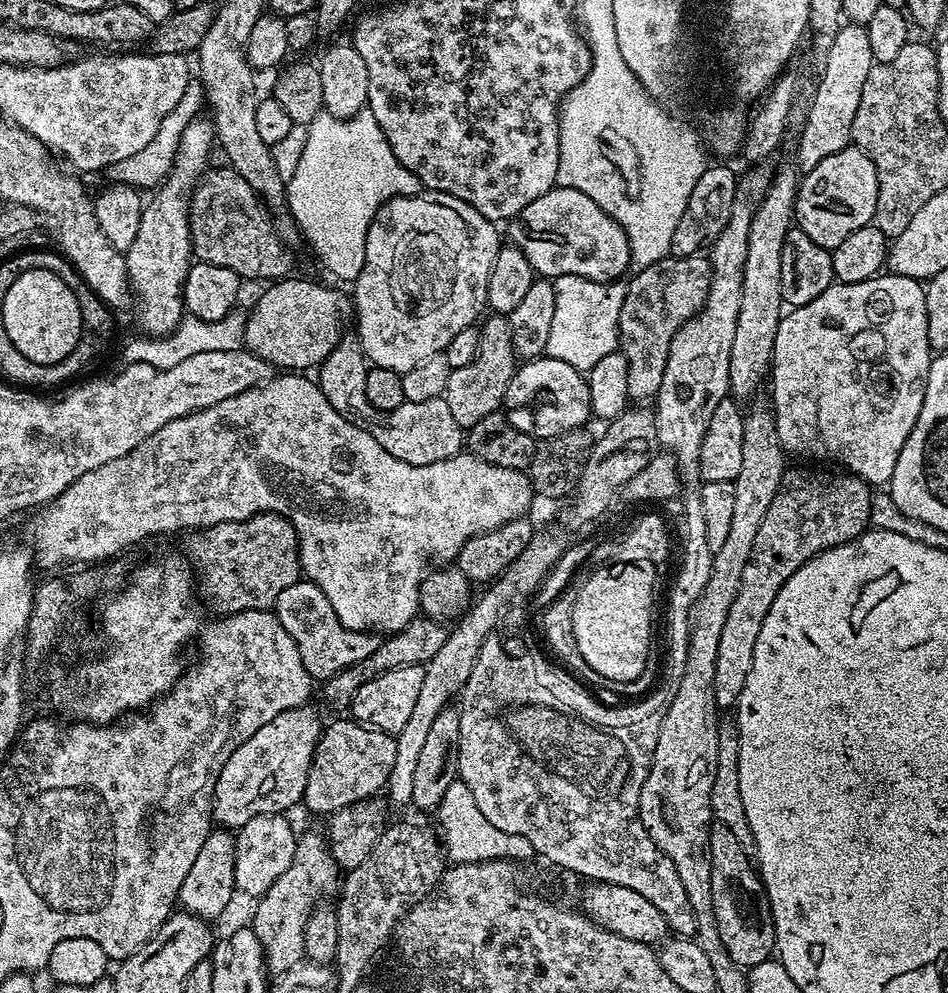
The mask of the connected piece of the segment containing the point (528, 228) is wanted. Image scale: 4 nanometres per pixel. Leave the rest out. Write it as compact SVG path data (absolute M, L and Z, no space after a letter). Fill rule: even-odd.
M551 188L542 198L534 198L526 210L507 221L507 239L530 262L540 278L584 276L594 282L616 282L632 263L630 246L622 226L582 190Z

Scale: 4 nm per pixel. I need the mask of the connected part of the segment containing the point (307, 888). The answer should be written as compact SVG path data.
M308 832L299 837L294 850L294 862L286 869L286 874L266 890L255 901L256 909L252 912L250 927L252 933L262 942L264 960L268 963L269 973L288 972L305 959L304 935L306 922L312 909L317 907L320 895L336 880L338 869L334 858L328 852L328 841L323 835Z

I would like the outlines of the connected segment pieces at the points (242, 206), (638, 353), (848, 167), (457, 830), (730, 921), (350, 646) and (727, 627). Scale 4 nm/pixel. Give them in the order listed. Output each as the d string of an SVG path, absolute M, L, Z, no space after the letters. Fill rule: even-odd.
M231 166L223 167L213 167L205 172L200 183L193 188L188 201L188 225L192 231L193 257L214 266L229 267L245 281L275 282L291 277L292 252L284 245L283 238L276 233L276 224L272 221L273 213L260 193L252 189L250 182L246 182L246 178L239 176Z
M669 254L664 259L639 269L635 275L632 281L627 281L622 310L618 314L620 335L618 350L626 360L626 390L629 401L652 402L658 394L658 386L662 386L662 374L666 370L666 358L674 334L678 334L678 330L687 320L699 314L706 302L706 294L712 281L712 266L709 257L704 254L694 256Z
M849 146L818 162L814 170L803 173L800 189L796 191L794 220L813 242L831 250L854 234L854 230L872 223L877 202L878 174L874 162L860 148Z
M456 779L447 787L446 794L436 809L442 846L451 863L473 864L476 861L490 860L514 860L525 862L524 860L535 857L535 852L530 840L521 835L506 834L505 831L498 830L491 825L482 812L478 809L474 796L470 794L469 787L460 779Z
M713 823L710 830L710 890L714 898L714 918L726 954L734 958L740 968L750 970L762 962L773 959L776 950L776 931L764 883L753 861L742 852L734 833L726 826Z
M307 578L297 580L294 586L286 586L286 590L278 594L274 611L278 622L286 626L286 634L294 638L294 646L298 646L298 654L302 654L302 666L306 666L316 682L330 679L354 662L362 662L362 658L378 650L381 642L377 633L359 632L342 626L342 622L338 622L338 614L334 614L334 606L326 602L326 594L322 594L322 590Z
M844 470L837 473L835 476L832 472L785 471L778 494L774 494L774 502L770 502L770 510L766 510L766 518L762 518L758 538L754 538L750 562L746 570L742 570L738 594L734 594L734 602L726 614L726 623L722 625L722 638L718 638L718 658L714 662L714 698L717 709L735 709L742 694L742 686L746 686L746 677L754 666L754 642L758 642L758 630L762 630L762 622L766 622L766 614L770 614L770 606L774 606L774 598L778 598L778 590L786 586L790 574L794 574L818 553L858 538L869 527L873 489L861 476L853 476Z

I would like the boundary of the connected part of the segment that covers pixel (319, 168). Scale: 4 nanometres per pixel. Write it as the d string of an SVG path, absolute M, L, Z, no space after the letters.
M322 111L306 125L305 132L308 133L304 136L300 157L292 168L292 177L289 175L286 180L286 208L292 211L293 222L300 227L301 234L308 239L313 254L324 263L325 270L340 280L355 282L366 262L366 234L376 211L396 196L415 196L422 185L417 176L410 174L410 170L394 158L394 150L390 150L382 126L374 122L374 114L370 111L359 112L345 120Z

